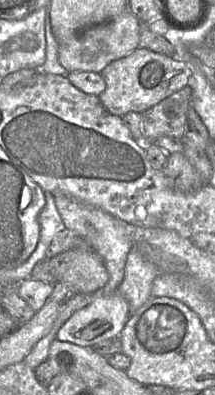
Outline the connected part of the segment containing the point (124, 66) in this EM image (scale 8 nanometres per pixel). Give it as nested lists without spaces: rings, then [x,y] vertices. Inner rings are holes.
[[[138,47],[127,56],[109,63],[100,74],[106,84],[105,90],[98,97],[100,103],[109,113],[122,117],[128,112],[142,113],[187,86],[192,70],[190,66],[183,61]]]

